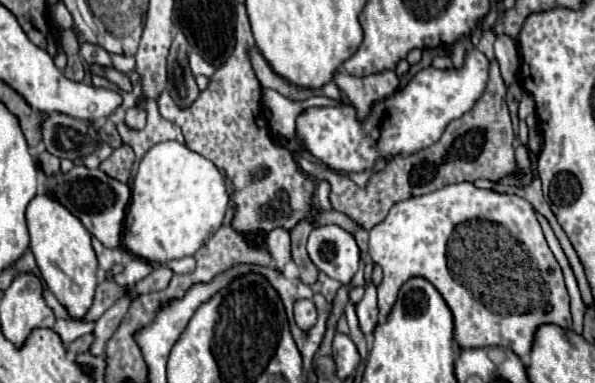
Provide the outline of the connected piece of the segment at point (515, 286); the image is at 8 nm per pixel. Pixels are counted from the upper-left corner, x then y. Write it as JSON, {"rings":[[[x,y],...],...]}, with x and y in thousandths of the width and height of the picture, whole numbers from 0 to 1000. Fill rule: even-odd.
{"rings":[[[763,478],[666,530],[652,567],[622,603],[622,676],[645,708],[645,728],[635,744],[639,833],[655,822],[672,749],[689,723],[713,723],[756,802],[763,828],[763,890],[776,911],[820,901],[854,906],[884,948],[904,849],[934,843],[955,859],[961,843],[945,702],[914,624],[897,540],[871,509],[803,493],[793,478]]]}

